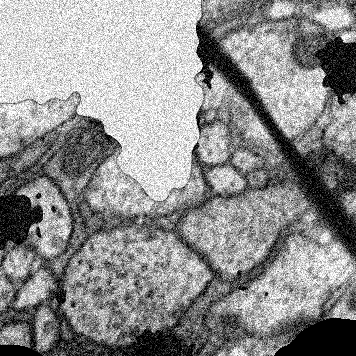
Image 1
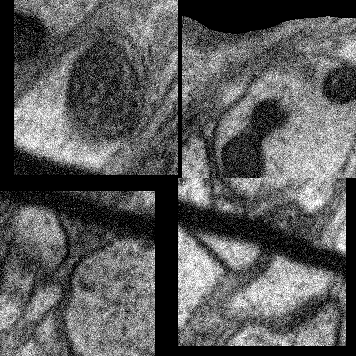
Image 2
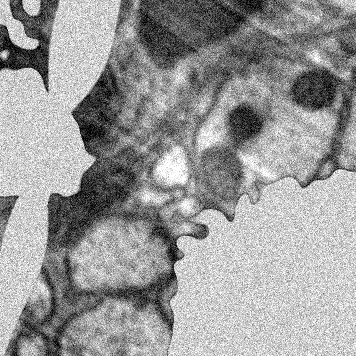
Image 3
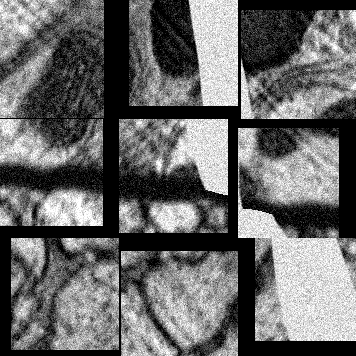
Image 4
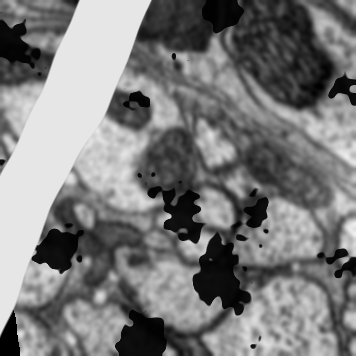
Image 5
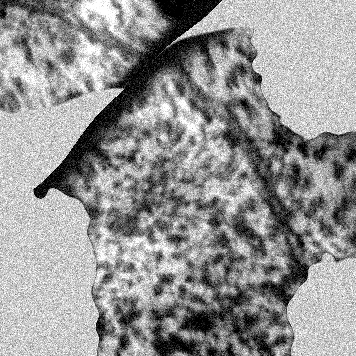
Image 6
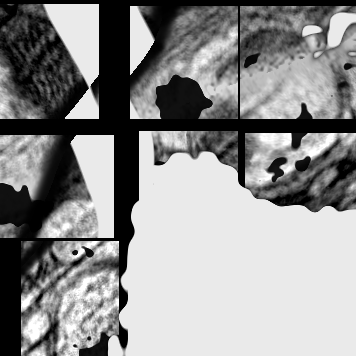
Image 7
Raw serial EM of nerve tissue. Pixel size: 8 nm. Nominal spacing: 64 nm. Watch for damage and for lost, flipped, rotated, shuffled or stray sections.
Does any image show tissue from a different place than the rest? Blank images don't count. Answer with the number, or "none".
6

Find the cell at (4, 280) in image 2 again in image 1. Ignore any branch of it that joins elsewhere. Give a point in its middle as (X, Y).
(17, 265)

